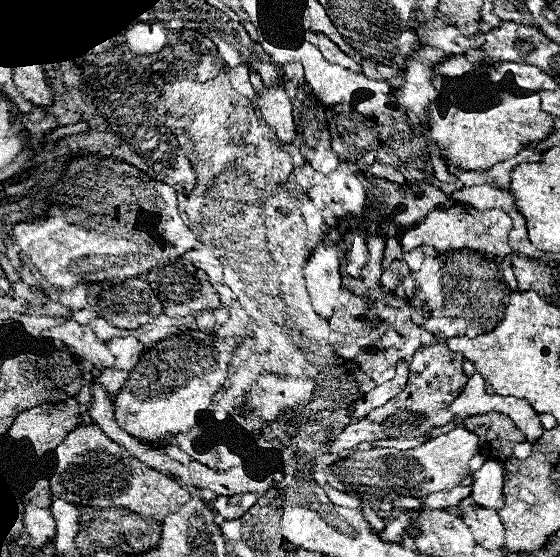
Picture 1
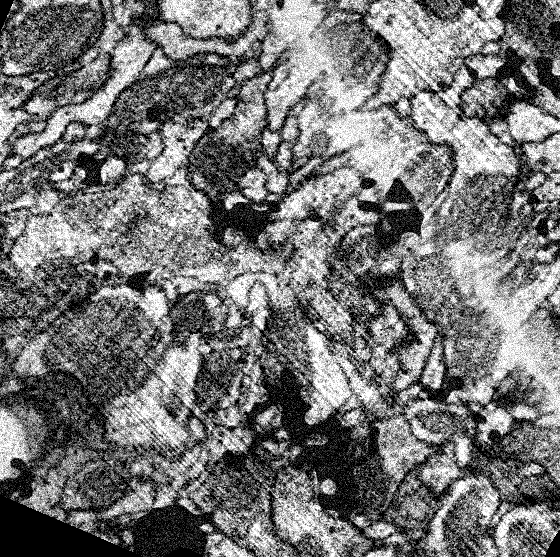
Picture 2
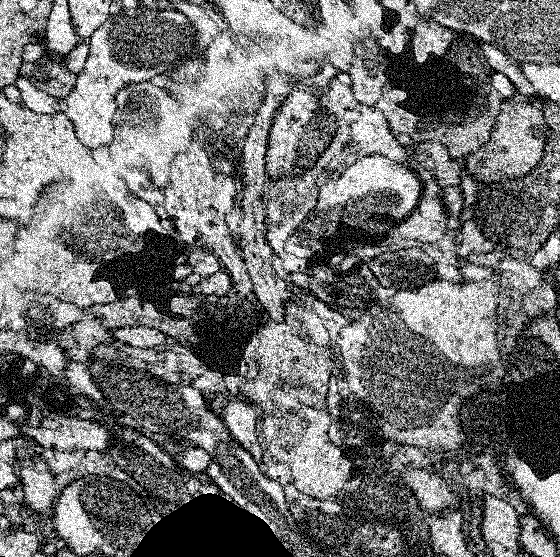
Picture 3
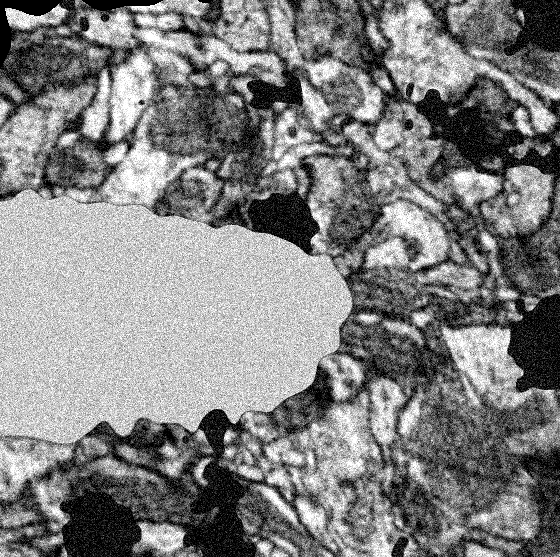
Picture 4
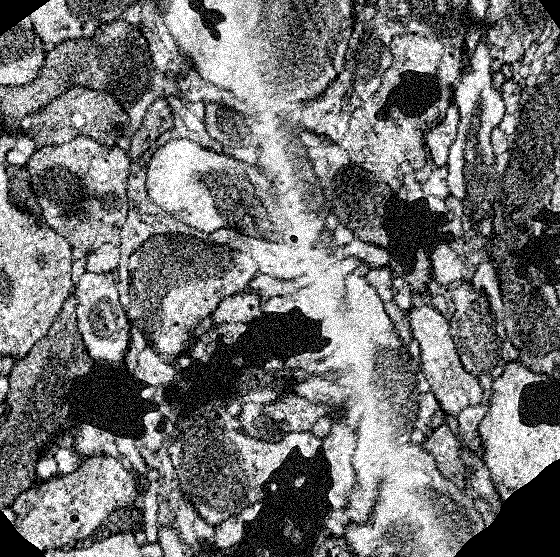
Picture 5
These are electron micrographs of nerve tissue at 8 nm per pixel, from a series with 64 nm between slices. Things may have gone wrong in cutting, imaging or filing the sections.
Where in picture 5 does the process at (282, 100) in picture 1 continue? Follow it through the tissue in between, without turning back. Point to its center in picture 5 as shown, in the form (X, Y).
(440, 137)

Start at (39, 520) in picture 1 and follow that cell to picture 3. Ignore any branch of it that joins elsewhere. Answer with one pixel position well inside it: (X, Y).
(553, 82)

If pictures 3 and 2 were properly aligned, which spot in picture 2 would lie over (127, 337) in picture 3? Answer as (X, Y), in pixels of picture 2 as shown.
(225, 100)

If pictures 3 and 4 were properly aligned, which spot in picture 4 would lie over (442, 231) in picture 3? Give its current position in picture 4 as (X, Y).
(472, 278)

